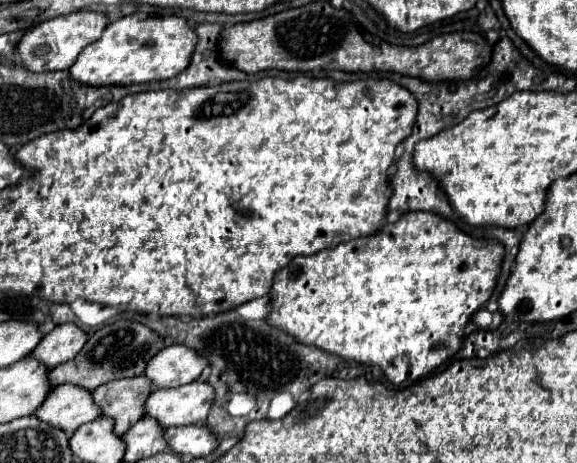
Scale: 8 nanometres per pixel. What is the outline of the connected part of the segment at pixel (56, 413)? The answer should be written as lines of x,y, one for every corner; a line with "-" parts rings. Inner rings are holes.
65,384
65,386
55,386
47,398
45,404
41,404
33,416
39,418
41,422
65,430
67,436
71,436
81,424
93,422
101,410
95,406
91,392

